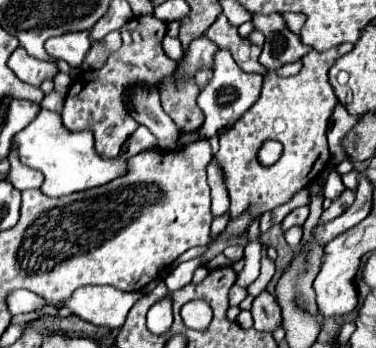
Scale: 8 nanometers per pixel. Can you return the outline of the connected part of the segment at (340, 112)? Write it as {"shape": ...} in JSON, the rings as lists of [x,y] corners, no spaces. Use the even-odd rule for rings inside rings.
{"shape":[[[342,104],[336,106],[332,118],[330,118],[330,126],[328,126],[328,146],[330,146],[330,154],[332,154],[332,160],[338,164],[344,160],[344,152],[342,152],[342,138],[346,132],[352,130],[352,126],[358,122],[356,116],[350,116],[346,112],[346,108]]]}

